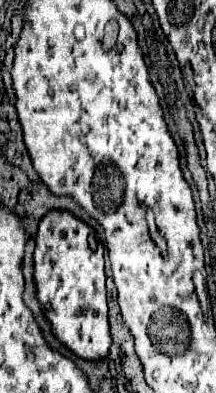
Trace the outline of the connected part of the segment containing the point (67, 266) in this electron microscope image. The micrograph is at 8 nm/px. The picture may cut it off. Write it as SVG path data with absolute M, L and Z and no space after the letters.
M49 211L37 231L35 251L33 251L33 281L37 289L37 301L45 311L45 317L51 325L51 333L77 357L85 361L103 361L109 355L111 333L107 321L107 291L105 291L105 269L103 269L103 247L101 243L93 251L89 247L89 235L93 229L79 221L69 211Z

